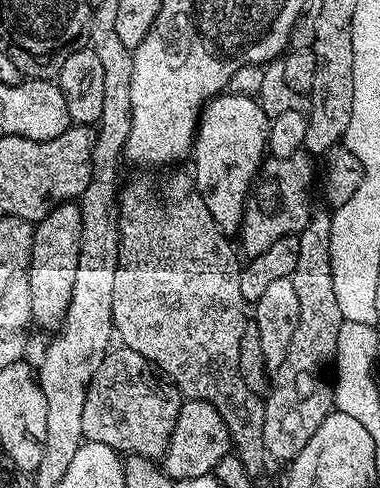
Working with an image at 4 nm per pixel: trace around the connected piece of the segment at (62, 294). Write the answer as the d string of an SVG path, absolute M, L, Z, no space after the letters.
M66 202L52 208L43 219L36 221L33 229L33 245L27 275L31 286L31 314L36 327L56 333L65 321L67 308L71 306L71 286L75 286L75 270L79 266L81 245L81 209L76 203Z

